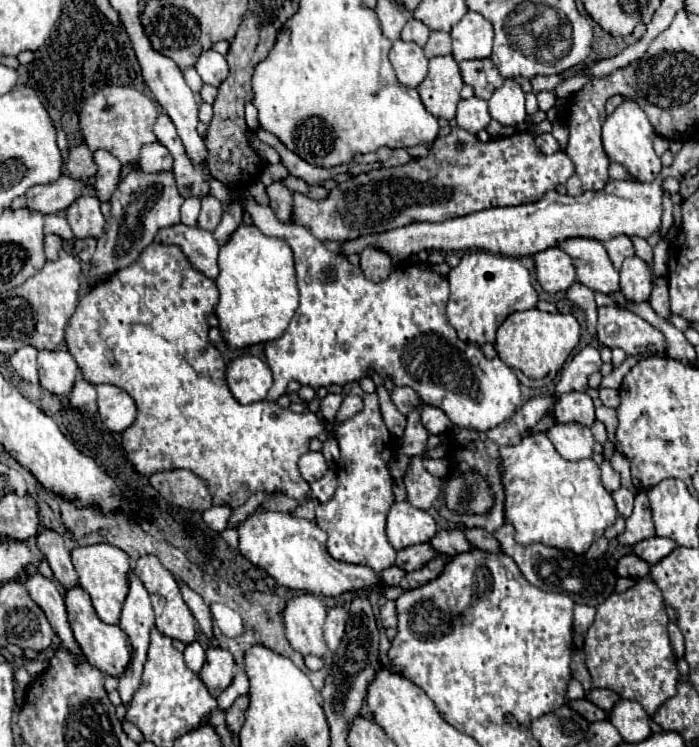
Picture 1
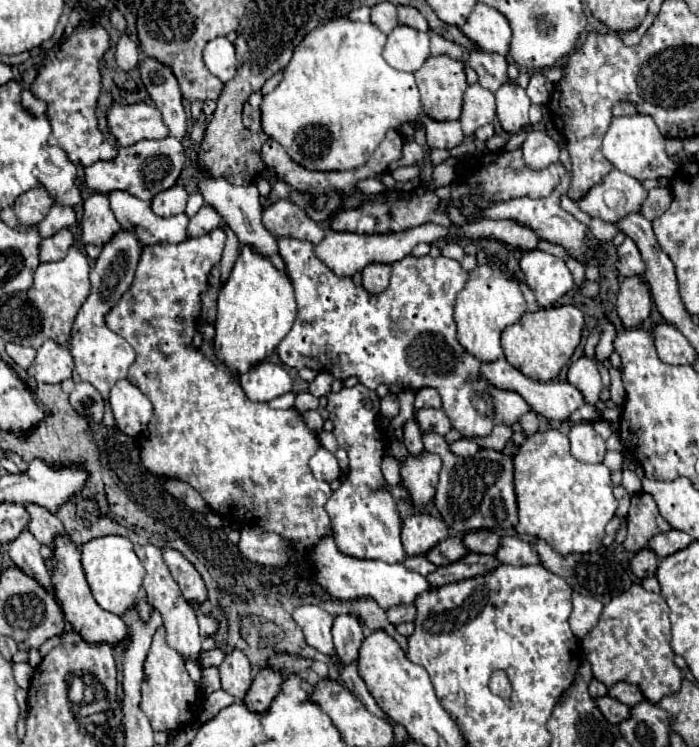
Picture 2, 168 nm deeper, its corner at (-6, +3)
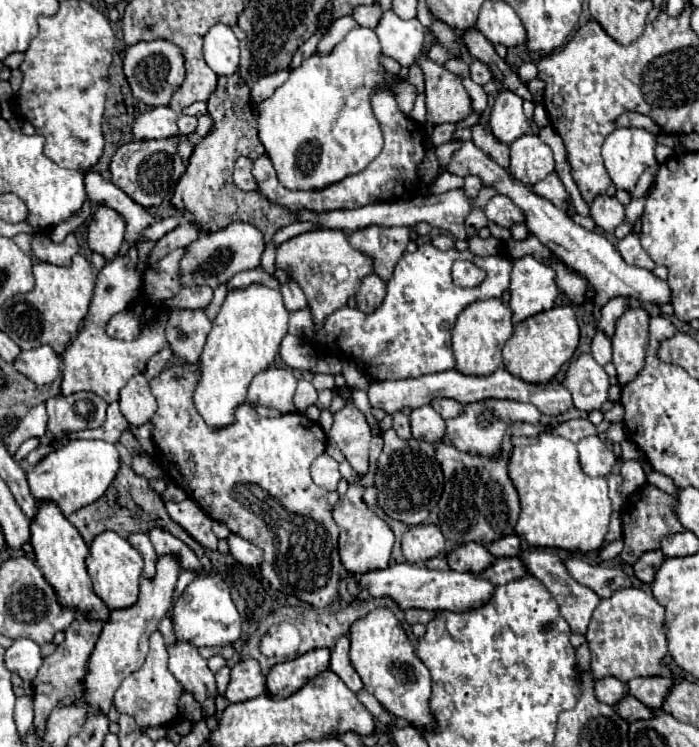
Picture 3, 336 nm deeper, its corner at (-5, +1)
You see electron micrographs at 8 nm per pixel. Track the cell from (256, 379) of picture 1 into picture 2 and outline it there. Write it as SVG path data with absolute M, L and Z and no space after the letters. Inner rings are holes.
M260 362L254 370L240 376L240 386L250 400L270 402L272 398L292 392L292 378L282 366Z

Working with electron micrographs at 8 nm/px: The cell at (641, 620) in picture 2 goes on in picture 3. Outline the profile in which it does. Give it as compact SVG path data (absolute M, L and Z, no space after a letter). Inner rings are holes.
M625 588L601 600L585 636L591 650L591 672L595 680L613 676L621 682L629 682L639 676L671 676L671 668L663 664L663 658L669 654L665 606L659 604L653 594L639 588Z

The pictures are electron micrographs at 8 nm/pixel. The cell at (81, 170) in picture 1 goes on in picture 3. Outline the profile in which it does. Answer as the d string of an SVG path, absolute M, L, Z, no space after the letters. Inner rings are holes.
M181 134L171 138L161 138L161 140L139 140L139 142L129 142L119 146L117 154L111 158L111 164L109 164L111 182L119 186L137 204L145 208L159 206L165 198L165 192L171 188L171 184L179 180L181 174L185 172L183 160L177 154L179 138Z

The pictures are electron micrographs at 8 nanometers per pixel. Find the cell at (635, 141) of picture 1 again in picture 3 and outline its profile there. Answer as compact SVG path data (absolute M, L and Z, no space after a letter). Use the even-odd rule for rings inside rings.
M615 128L603 142L603 160L613 184L633 190L643 170L655 162L655 146L655 134L645 128Z

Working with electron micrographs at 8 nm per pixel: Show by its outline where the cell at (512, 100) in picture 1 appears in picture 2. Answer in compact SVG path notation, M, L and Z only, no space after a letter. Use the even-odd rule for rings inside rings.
M500 86L496 90L496 116L506 134L516 134L528 126L530 98L520 86Z

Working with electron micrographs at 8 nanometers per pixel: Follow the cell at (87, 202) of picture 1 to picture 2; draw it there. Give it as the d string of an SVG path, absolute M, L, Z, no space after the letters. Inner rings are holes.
M94 192L88 200L84 200L84 214L82 214L82 242L96 244L102 248L114 232L118 232L120 224L110 210L110 202L106 194Z

